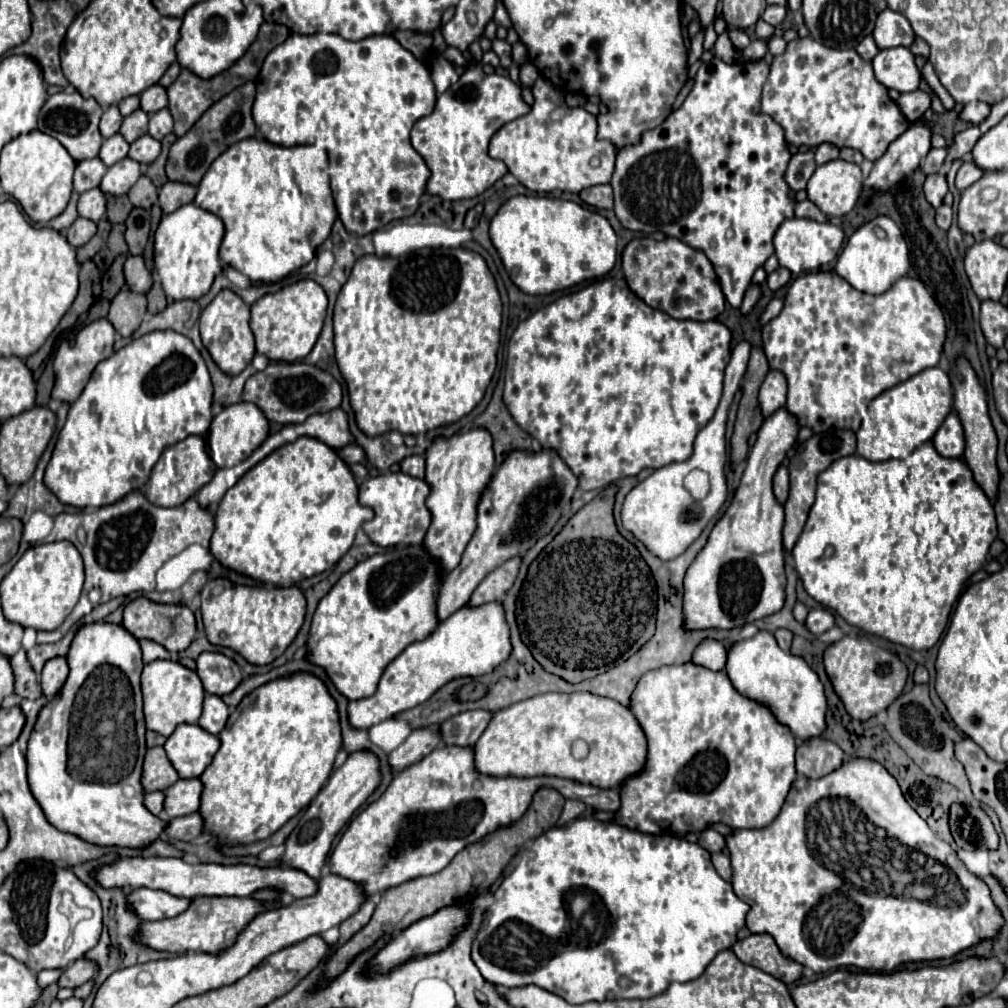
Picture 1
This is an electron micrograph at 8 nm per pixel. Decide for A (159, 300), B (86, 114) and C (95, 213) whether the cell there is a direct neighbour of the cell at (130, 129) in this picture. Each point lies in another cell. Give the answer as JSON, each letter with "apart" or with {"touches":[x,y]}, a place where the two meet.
{"A":"apart","B":"apart","C":"apart"}

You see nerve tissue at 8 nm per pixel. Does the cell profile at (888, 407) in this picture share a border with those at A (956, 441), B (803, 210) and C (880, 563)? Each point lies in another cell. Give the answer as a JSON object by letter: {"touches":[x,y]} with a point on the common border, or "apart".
{"A":{"touches":[941,424]},"B":"apart","C":{"touches":[894,458]}}

